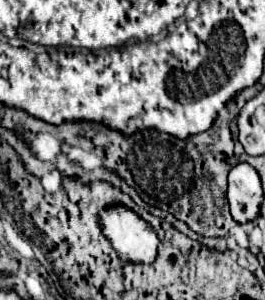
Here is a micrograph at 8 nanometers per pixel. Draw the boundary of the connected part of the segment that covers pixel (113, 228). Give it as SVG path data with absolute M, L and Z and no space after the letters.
M115 206L101 212L101 224L105 236L123 260L149 264L157 256L159 238L135 212Z

